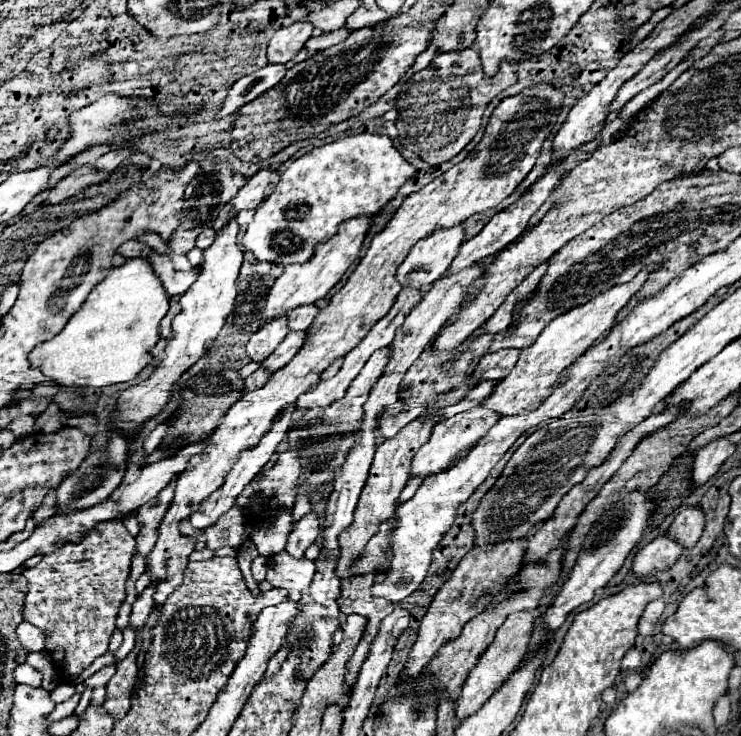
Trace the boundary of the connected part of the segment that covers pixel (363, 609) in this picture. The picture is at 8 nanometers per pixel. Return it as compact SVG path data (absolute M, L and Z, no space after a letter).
M349 575L343 577L343 591L341 591L341 597L339 597L339 607L343 613L351 615L351 613L357 613L357 615L365 615L367 617L367 627L365 627L365 635L361 639L361 643L357 645L353 657L349 659L347 663L347 679L345 683L347 685L353 685L355 679L357 679L357 673L369 653L369 647L375 639L375 635L379 633L379 625L381 621L395 609L393 603L389 603L387 599L377 599L371 595L371 587L373 583L377 583L373 579L373 575L353 575L353 579L349 579Z

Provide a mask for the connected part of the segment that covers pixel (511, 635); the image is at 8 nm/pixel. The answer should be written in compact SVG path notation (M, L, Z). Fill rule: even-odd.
M519 611L519 613L513 613L505 619L505 623L499 627L493 643L481 655L479 663L471 669L471 673L465 681L463 693L461 693L461 697L457 701L457 707L455 707L457 719L465 719L465 717L477 713L481 709L481 705L485 703L485 699L489 699L489 695L493 691L497 691L497 687L501 687L501 683L507 679L507 675L513 673L519 667L519 663L521 663L521 659L527 651L533 627L535 627L535 611Z

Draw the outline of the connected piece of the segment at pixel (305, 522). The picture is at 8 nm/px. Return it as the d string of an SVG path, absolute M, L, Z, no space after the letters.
M311 511L309 515L305 515L295 529L291 531L289 539L287 539L287 547L285 551L289 555L293 555L295 559L301 559L307 551L307 547L317 539L317 535L321 533L321 519L317 517L315 511Z

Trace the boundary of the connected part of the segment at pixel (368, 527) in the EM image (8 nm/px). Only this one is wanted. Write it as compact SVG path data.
M417 417L415 421L411 421L407 427L403 427L393 439L383 441L377 451L375 451L375 459L369 471L369 479L367 485L363 487L363 493L359 497L357 509L355 509L355 519L351 523L349 529L345 529L339 535L339 543L341 543L341 557L339 557L339 567L337 571L345 571L349 567L349 563L353 563L353 559L357 559L357 555L361 555L361 551L365 549L365 543L379 531L379 525L383 521L387 521L391 525L391 531L397 523L397 501L399 495L403 491L403 487L409 481L409 463L413 461L413 455L419 451L421 443L425 443L425 439L429 439L431 435L431 421L423 417Z

